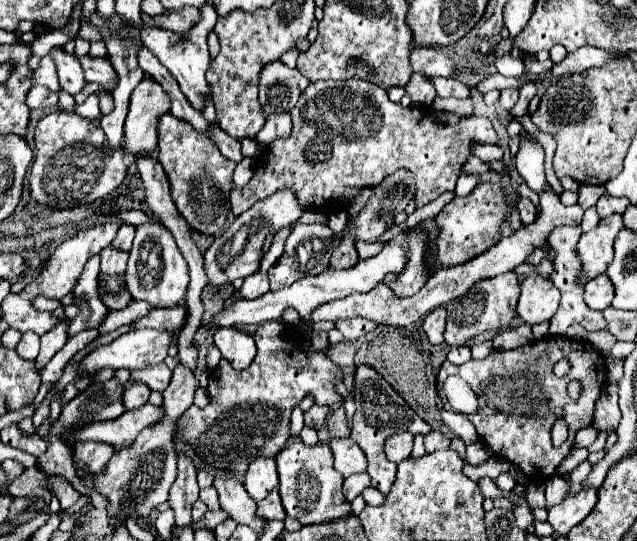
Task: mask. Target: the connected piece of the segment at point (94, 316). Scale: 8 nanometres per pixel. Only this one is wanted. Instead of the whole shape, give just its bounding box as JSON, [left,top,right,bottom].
[69,255,105,335]

